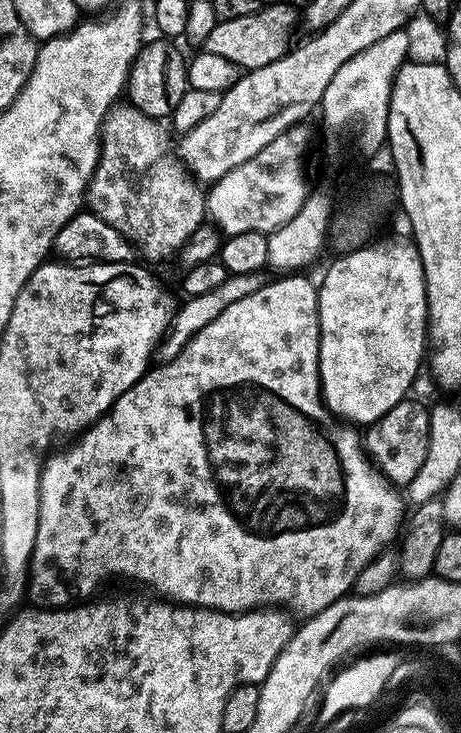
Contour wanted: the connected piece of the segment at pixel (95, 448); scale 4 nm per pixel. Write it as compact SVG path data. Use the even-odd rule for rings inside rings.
M284 274L279 278L281 278L281 280L269 279L261 288L254 290L254 294L242 298L242 302L234 302L230 306L226 306L226 310L222 310L222 314L218 314L218 318L214 318L214 322L210 322L210 326L203 328L198 335L180 351L178 358L156 366L160 368L155 369L155 367L153 367L151 370L146 371L143 378L141 378L137 384L130 386L130 390L126 390L126 394L122 394L112 403L112 409L109 410L109 412L104 413L92 427L84 429L82 435L75 441L77 444L74 445L69 452L56 458L54 456L47 461L41 480L38 538L36 539L34 554L32 555L32 570L30 573L30 583L28 585L28 596L30 600L36 603L33 605L39 606L44 610L75 606L87 601L89 598L95 597L92 595L99 590L100 583L102 583L103 580L108 580L111 576L128 575L130 579L137 580L138 583L145 584L146 587L153 588L156 592L161 592L161 594L164 595L161 597L167 598L169 601L175 602L180 606L210 608L233 614L256 610L261 606L287 606L293 613L305 612L303 615L311 618L315 616L316 613L322 611L323 608L329 608L334 601L343 600L345 596L349 595L349 593L353 591L359 572L366 567L367 564L371 563L376 556L385 551L385 548L389 545L387 543L395 536L399 526L401 529L402 521L405 519L405 501L402 499L401 493L399 496L399 494L396 493L399 491L389 486L388 482L380 476L377 469L368 459L364 451L361 433L357 431L355 427L349 426L347 423L341 422L337 417L333 416L332 413L328 411L327 404L324 403L320 386L320 297L318 295L317 285L315 283L311 284L311 282L304 277L304 274Z

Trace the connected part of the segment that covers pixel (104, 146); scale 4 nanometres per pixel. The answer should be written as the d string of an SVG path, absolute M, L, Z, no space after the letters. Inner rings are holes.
M113 107L104 120L100 134L100 161L92 171L92 181L88 183L86 204L95 216L114 226L114 230L131 240L139 251L141 248L145 261L164 260L167 256L174 255L199 230L200 223L205 223L206 196L202 188L200 192L199 186L195 184L197 181L186 174L183 167L163 168L160 165L168 152L169 129L164 129L157 117L142 114L137 108L120 107Z

